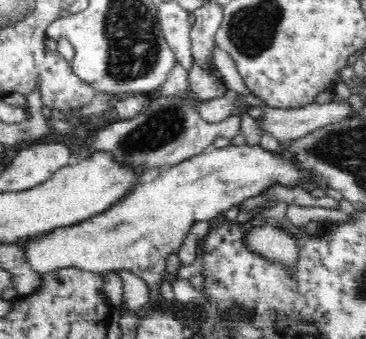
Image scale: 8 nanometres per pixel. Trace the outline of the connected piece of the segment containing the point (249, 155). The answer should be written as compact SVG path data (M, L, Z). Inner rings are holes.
M261 143L254 147L247 144L240 146L230 144L220 149L211 148L203 154L192 155L191 158L184 159L175 166L165 167L157 173L144 174L125 198L94 217L71 226L55 228L36 237L18 240L18 244L22 246L31 270L37 274L49 274L59 270L60 267L67 266L101 274L128 270L147 283L149 287L147 303L149 302L151 306L159 306L164 300L158 290L166 274L165 260L169 254L179 250L194 222L220 219L232 206L239 206L249 198L261 196L275 183L297 187L300 180L312 180L326 186L321 178L316 180L306 167L298 162L298 158L294 158L294 151L290 150L290 145L287 143L279 143L277 154L261 148Z

